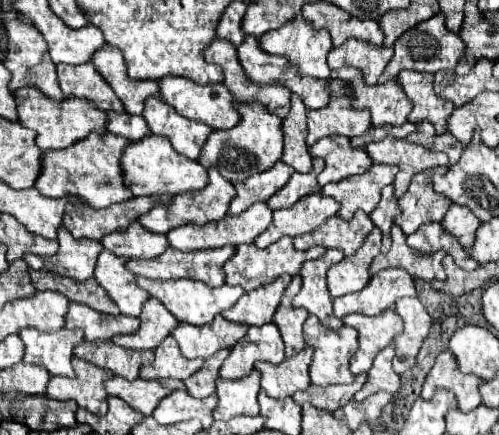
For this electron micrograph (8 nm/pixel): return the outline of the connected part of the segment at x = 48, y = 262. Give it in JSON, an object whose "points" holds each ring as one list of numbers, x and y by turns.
{"points":[[62,226,58,230,58,244,60,250,54,258,34,258,34,254,26,254,26,262,34,270,48,270,58,276,68,276,78,282,84,282,94,276,96,258,102,252,100,242,78,242,72,234]]}

